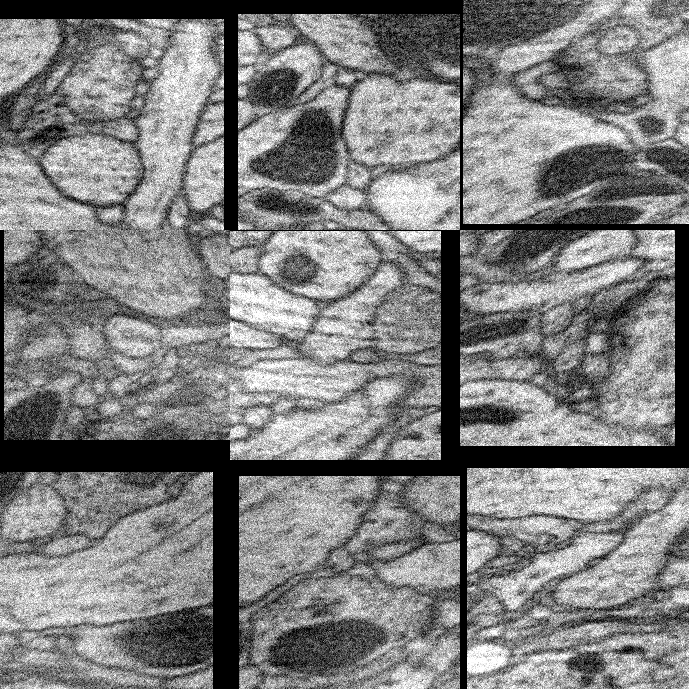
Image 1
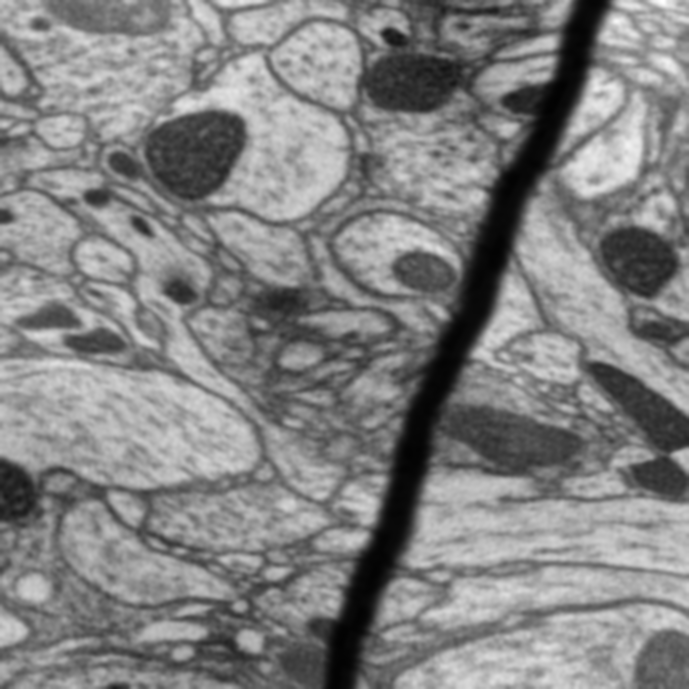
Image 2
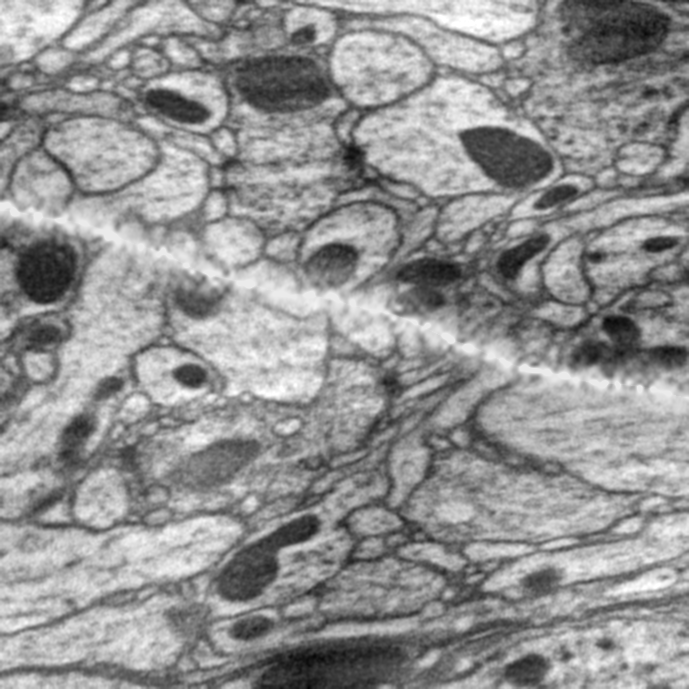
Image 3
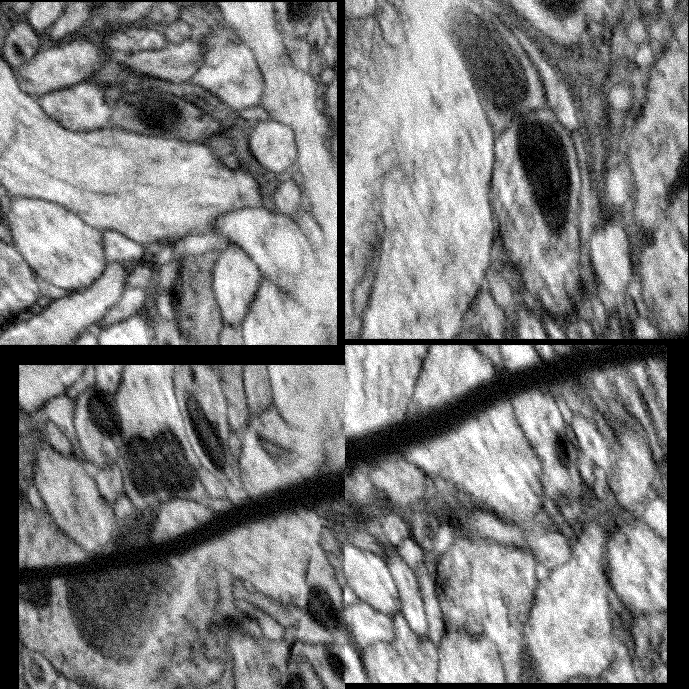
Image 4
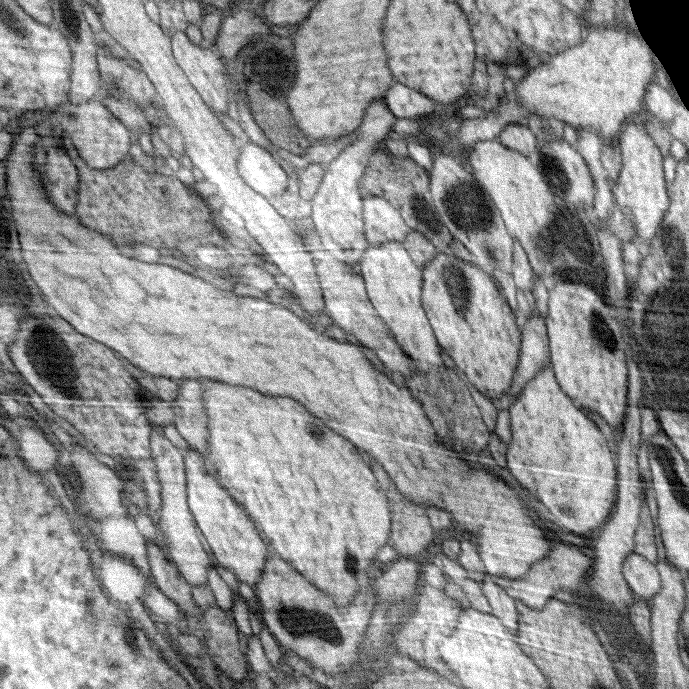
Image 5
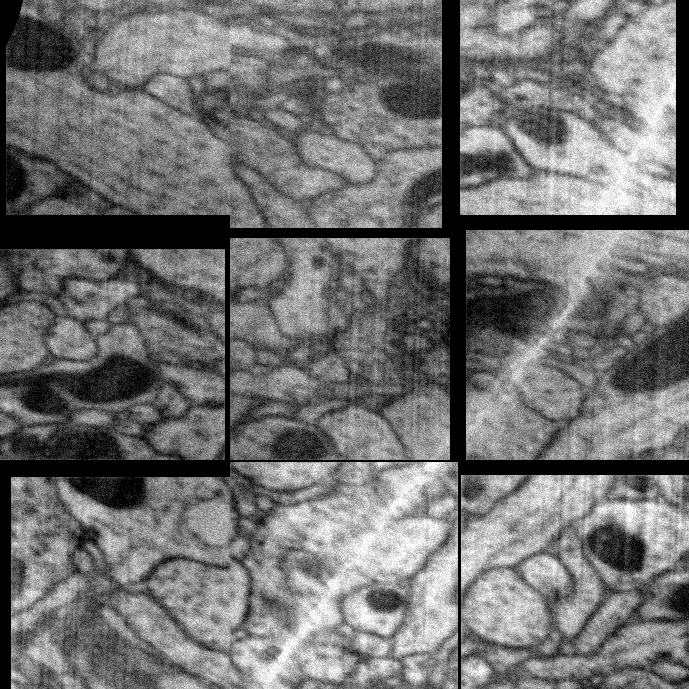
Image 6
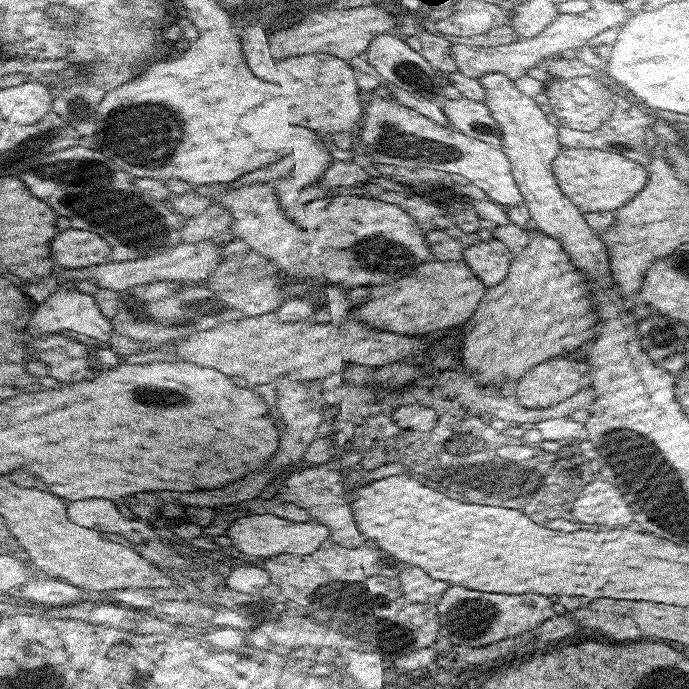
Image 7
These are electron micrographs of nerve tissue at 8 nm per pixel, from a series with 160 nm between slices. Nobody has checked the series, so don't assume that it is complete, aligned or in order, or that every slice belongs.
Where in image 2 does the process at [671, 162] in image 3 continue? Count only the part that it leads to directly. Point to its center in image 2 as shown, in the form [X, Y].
[8, 72]

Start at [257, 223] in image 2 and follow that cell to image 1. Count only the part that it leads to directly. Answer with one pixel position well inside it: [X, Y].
[344, 330]

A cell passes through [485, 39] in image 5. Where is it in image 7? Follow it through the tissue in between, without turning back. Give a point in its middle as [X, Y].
[578, 104]

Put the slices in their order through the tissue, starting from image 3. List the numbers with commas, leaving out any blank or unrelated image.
3, 2, 6, 7, 1, 4, 5

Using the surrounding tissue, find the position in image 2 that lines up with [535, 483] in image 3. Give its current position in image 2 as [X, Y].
[200, 490]

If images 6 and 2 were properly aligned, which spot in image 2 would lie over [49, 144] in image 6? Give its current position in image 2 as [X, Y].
[24, 380]

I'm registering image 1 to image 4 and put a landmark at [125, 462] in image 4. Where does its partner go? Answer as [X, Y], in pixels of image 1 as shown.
[311, 97]

